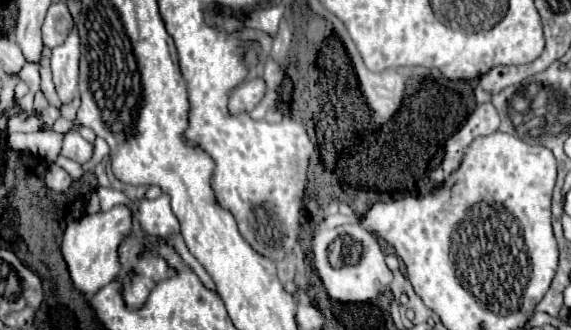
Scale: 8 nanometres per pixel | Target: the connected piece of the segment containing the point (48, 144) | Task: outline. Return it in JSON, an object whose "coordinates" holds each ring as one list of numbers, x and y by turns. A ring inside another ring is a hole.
{"coordinates":[[38,131,38,133,32,133,30,135,30,141,26,145,26,149,42,159,50,163,54,163,54,159,58,157,60,153,60,147,62,147,62,135,54,133,54,131]]}

